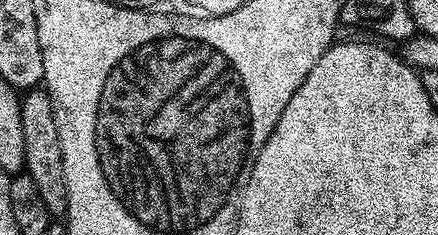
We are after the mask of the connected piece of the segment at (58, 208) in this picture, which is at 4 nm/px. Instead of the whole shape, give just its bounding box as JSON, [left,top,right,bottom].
[22,87,68,218]

